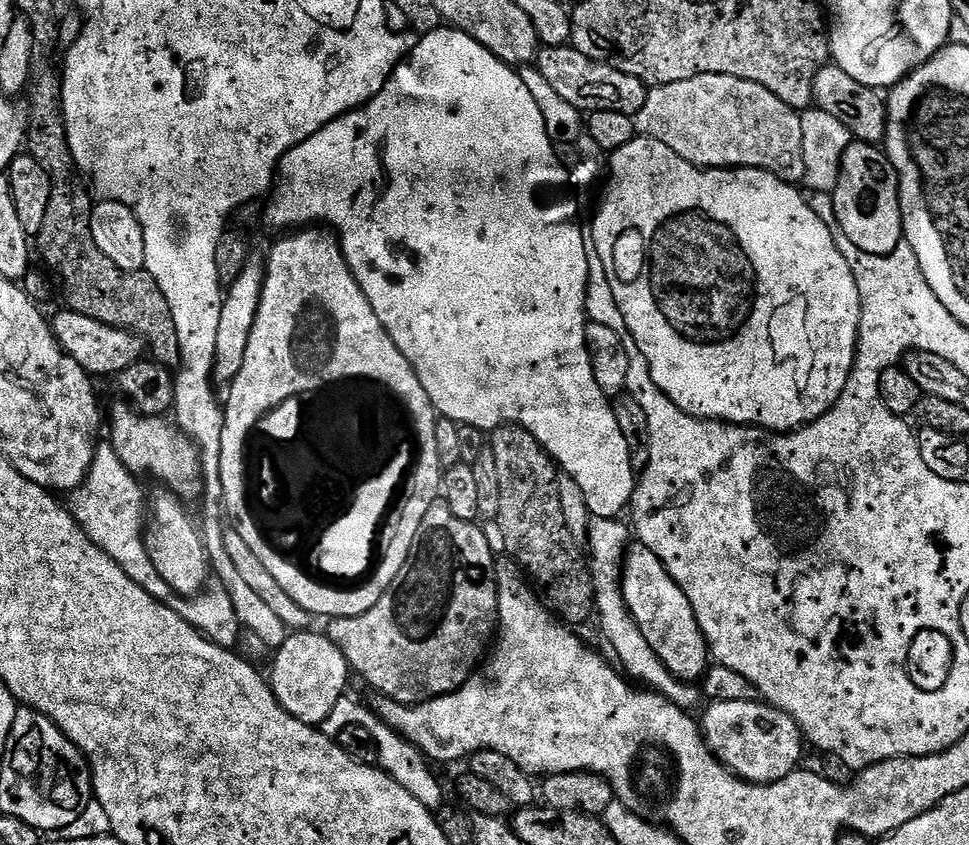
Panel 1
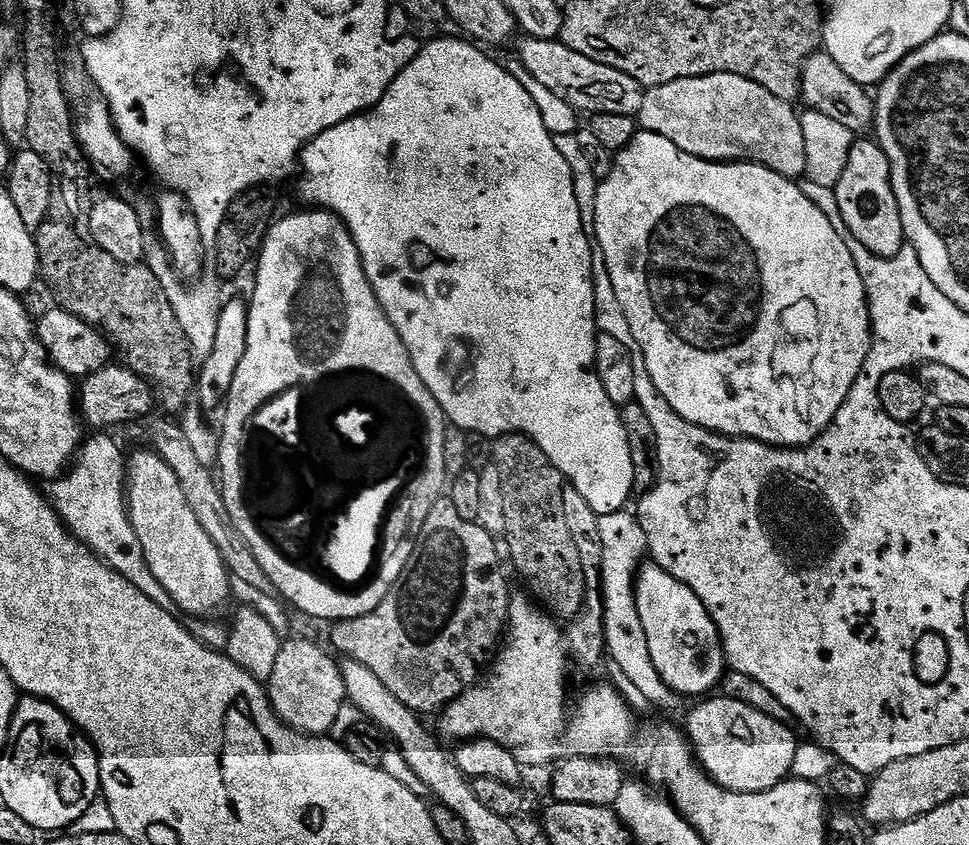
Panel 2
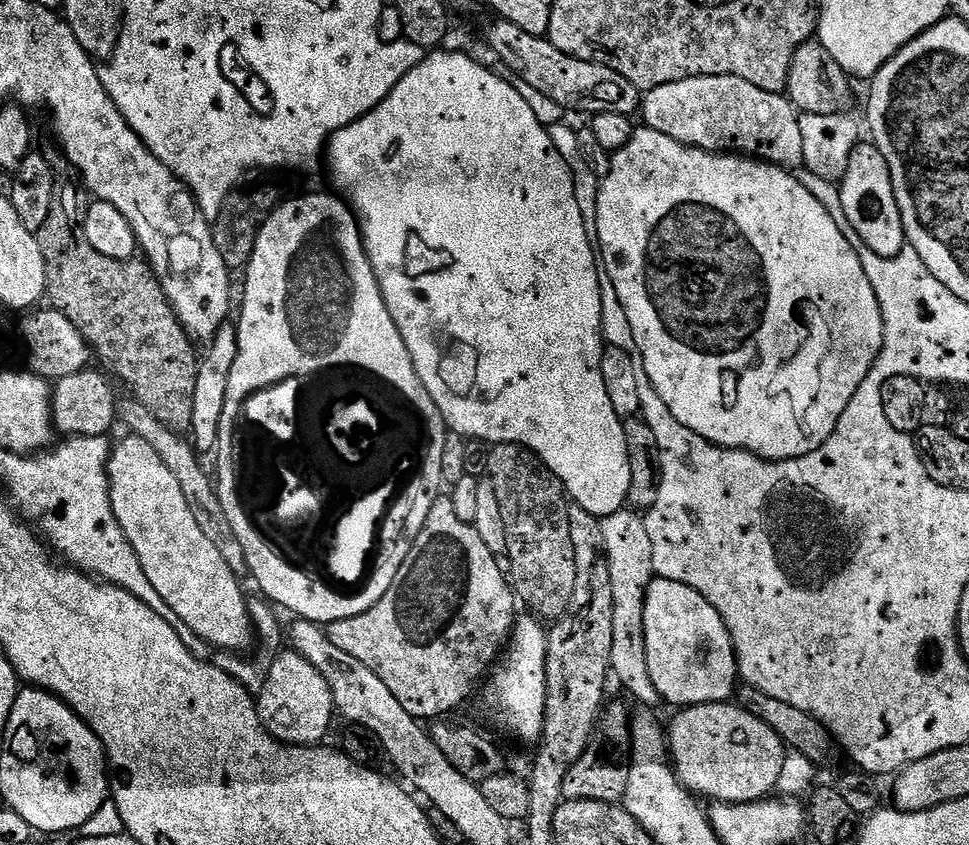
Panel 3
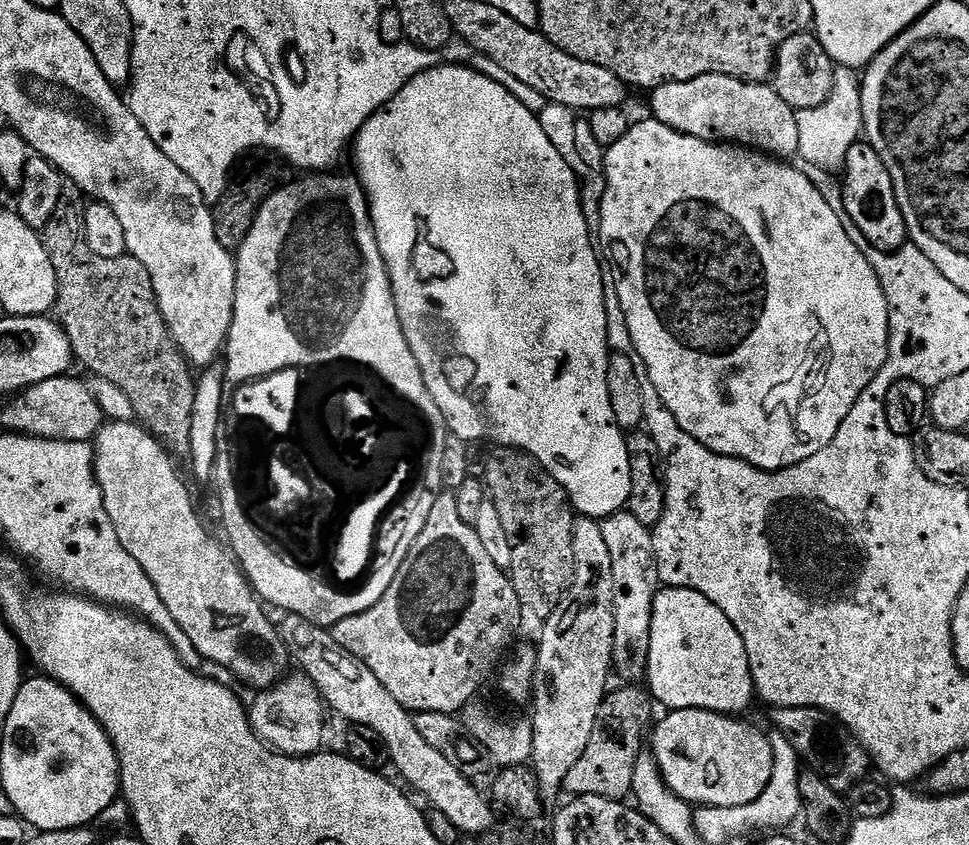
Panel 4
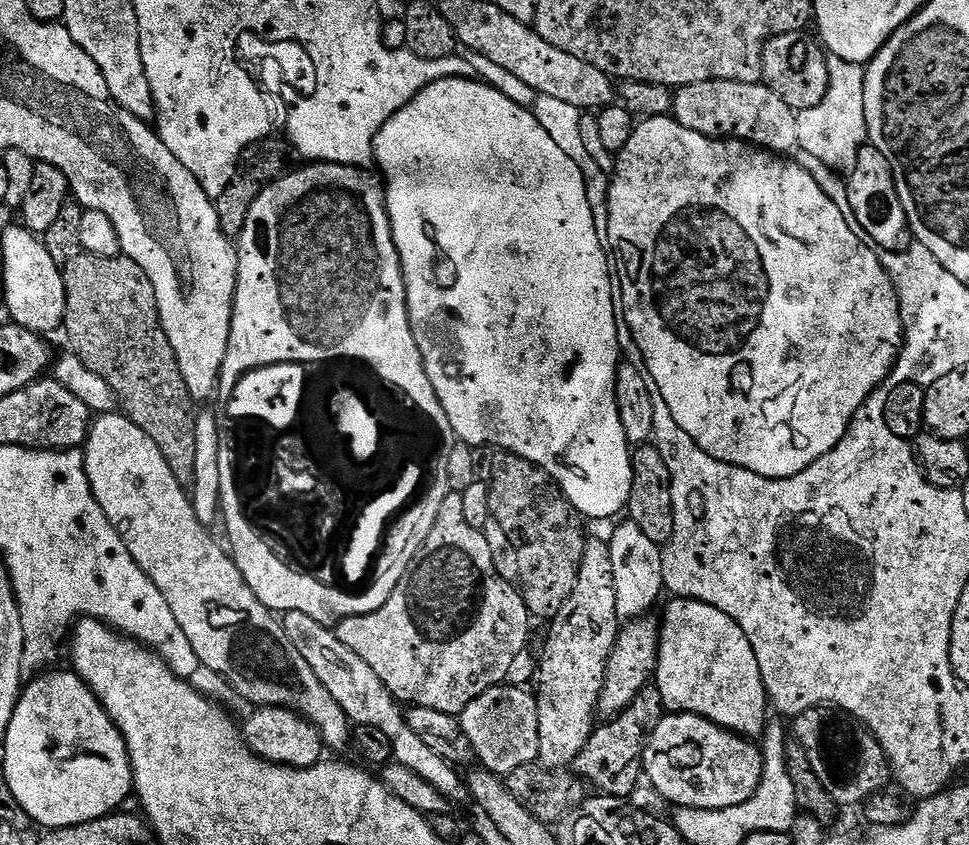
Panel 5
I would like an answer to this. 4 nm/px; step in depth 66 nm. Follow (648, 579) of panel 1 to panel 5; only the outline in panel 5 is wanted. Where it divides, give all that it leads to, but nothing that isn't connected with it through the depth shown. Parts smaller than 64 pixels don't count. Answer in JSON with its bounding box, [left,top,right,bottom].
[654,599,770,738]

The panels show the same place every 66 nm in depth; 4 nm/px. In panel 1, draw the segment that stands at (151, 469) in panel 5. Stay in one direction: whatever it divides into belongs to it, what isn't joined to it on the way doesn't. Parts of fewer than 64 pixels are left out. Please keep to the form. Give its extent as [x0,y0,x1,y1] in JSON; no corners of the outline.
[144,490,210,598]

